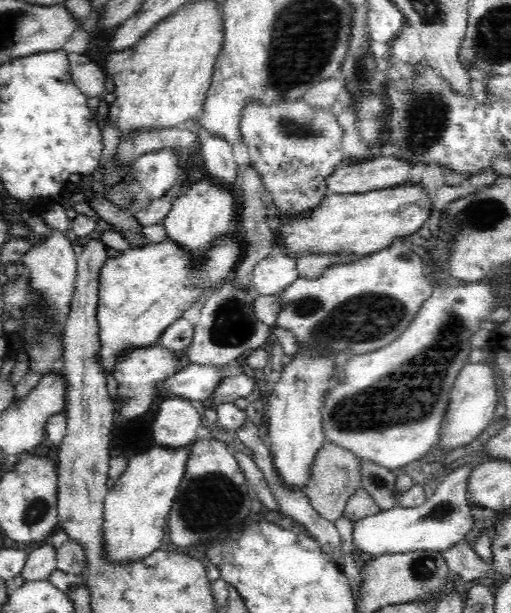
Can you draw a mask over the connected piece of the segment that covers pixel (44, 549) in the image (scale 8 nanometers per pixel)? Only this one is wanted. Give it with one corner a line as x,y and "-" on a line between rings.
47,542
27,554
26,562
20,571
25,582
48,579
50,574
57,569
57,550

